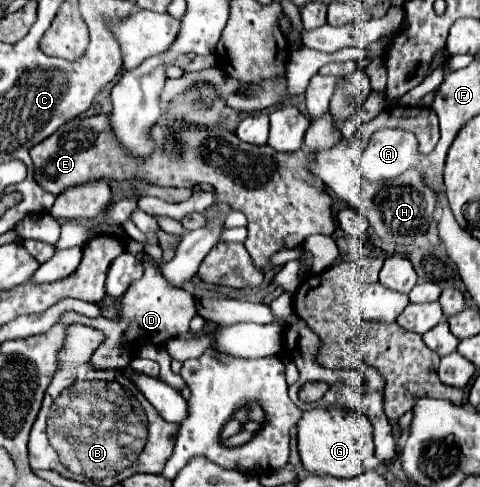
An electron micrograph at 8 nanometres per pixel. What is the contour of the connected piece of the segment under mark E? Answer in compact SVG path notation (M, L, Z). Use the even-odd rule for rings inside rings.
M100 113L100 115L92 115L92 117L76 117L76 119L68 121L68 123L64 123L64 127L60 127L54 135L50 135L48 139L44 139L44 143L38 143L36 147L32 147L34 179L36 179L36 183L38 183L40 187L44 187L44 189L46 189L48 193L52 193L52 195L60 195L62 191L66 191L66 189L70 189L70 187L78 187L78 185L84 185L84 183L90 183L90 181L100 181L100 179L116 181L116 183L128 181L128 179L144 179L144 181L148 181L148 183L152 183L152 185L162 185L162 187L192 187L192 185L204 185L204 183L208 183L208 185L214 187L218 199L224 199L226 203L232 203L232 207L234 207L236 211L242 211L242 213L248 217L248 227L246 227L246 229L248 229L248 239L244 241L244 247L248 249L250 257L256 261L256 267L258 267L258 269L270 267L270 265L268 265L268 259L270 259L270 255L274 255L276 251L282 251L282 249L296 249L296 247L300 247L300 245L304 243L306 237L316 235L316 233L320 233L320 235L332 235L332 233L334 233L336 227L334 227L334 219L332 219L332 199L330 199L330 195L328 195L326 185L322 183L322 179L316 177L316 175L308 169L308 163L314 161L314 155L312 155L312 153L306 153L306 151L278 153L278 151L274 151L270 145L256 147L256 145L250 145L250 143L240 141L240 139L236 137L236 133L228 131L224 125L202 127L202 125L190 125L190 123L186 123L184 119L168 119L168 117L162 119L162 121L164 121L164 123L154 125L152 131L150 131L150 137L152 137L152 141L154 141L154 153L152 153L148 159L134 159L128 151L124 151L124 147L122 147L120 141L116 139L116 135L114 135L114 131L112 131L112 127L110 127L110 115L108 115L108 113ZM168 141L176 141L176 145L178 145L178 155L170 155L170 153L164 151L164 143L168 143Z

